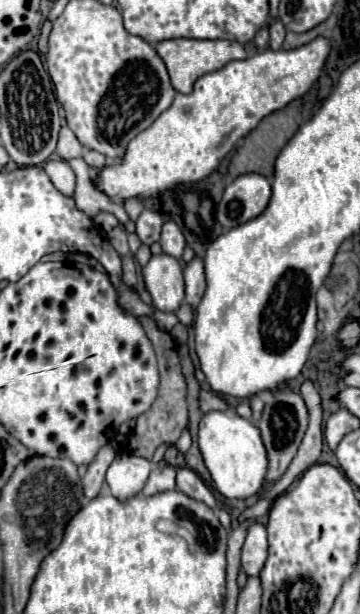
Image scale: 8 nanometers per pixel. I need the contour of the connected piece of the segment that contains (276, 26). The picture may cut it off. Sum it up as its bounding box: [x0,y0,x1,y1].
[270,20,286,50]

